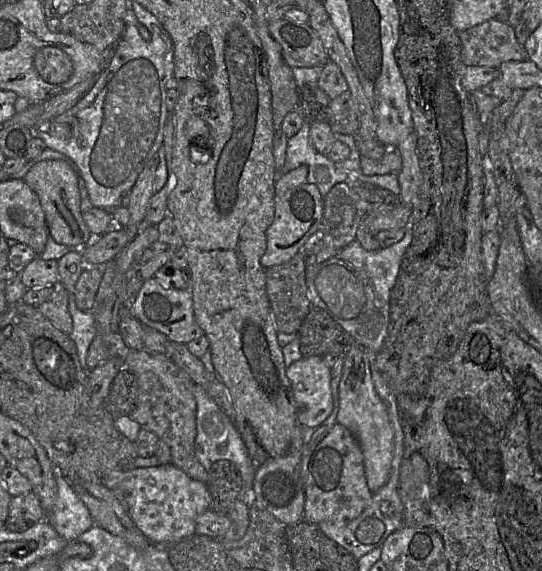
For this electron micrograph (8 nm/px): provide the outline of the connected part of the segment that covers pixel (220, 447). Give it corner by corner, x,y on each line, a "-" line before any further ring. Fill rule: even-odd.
194,384
193,395
196,401
196,437
194,449
198,461
207,472
219,460
229,460
234,463
241,474
245,486
245,496
250,496
257,467
249,458
233,421
220,409
202,386

